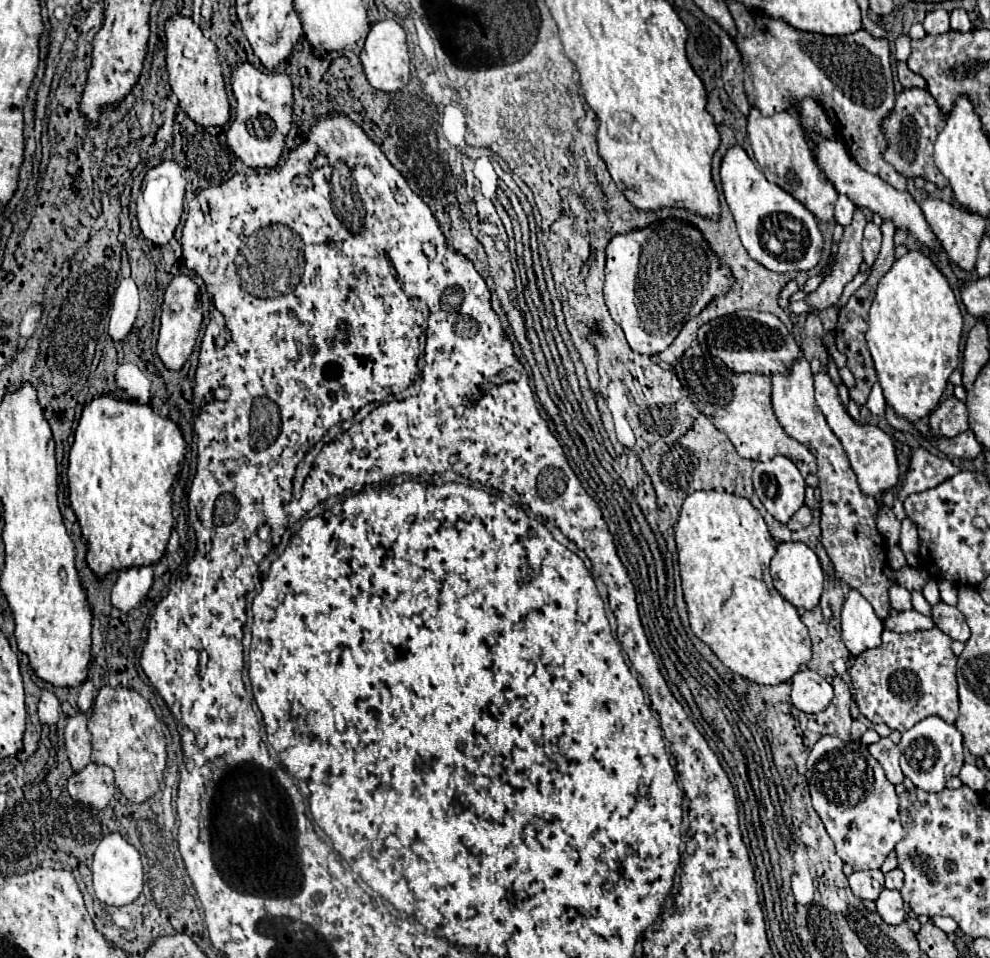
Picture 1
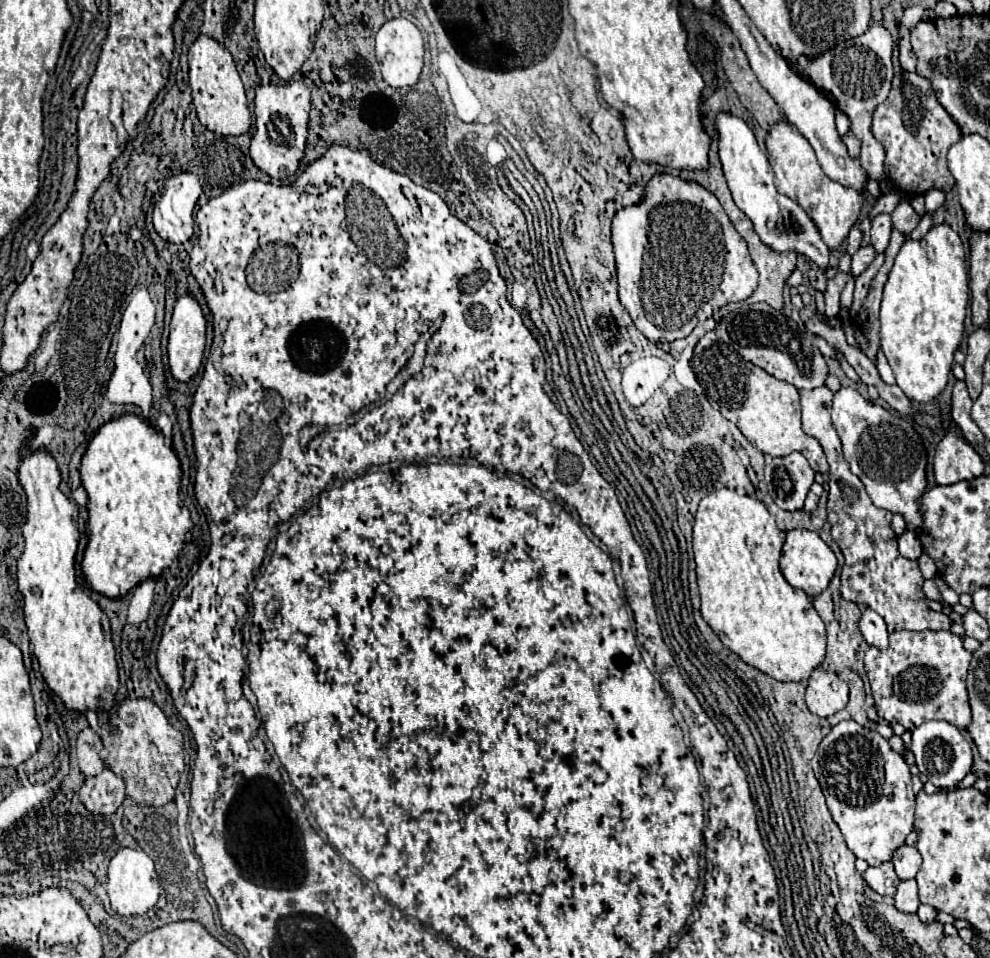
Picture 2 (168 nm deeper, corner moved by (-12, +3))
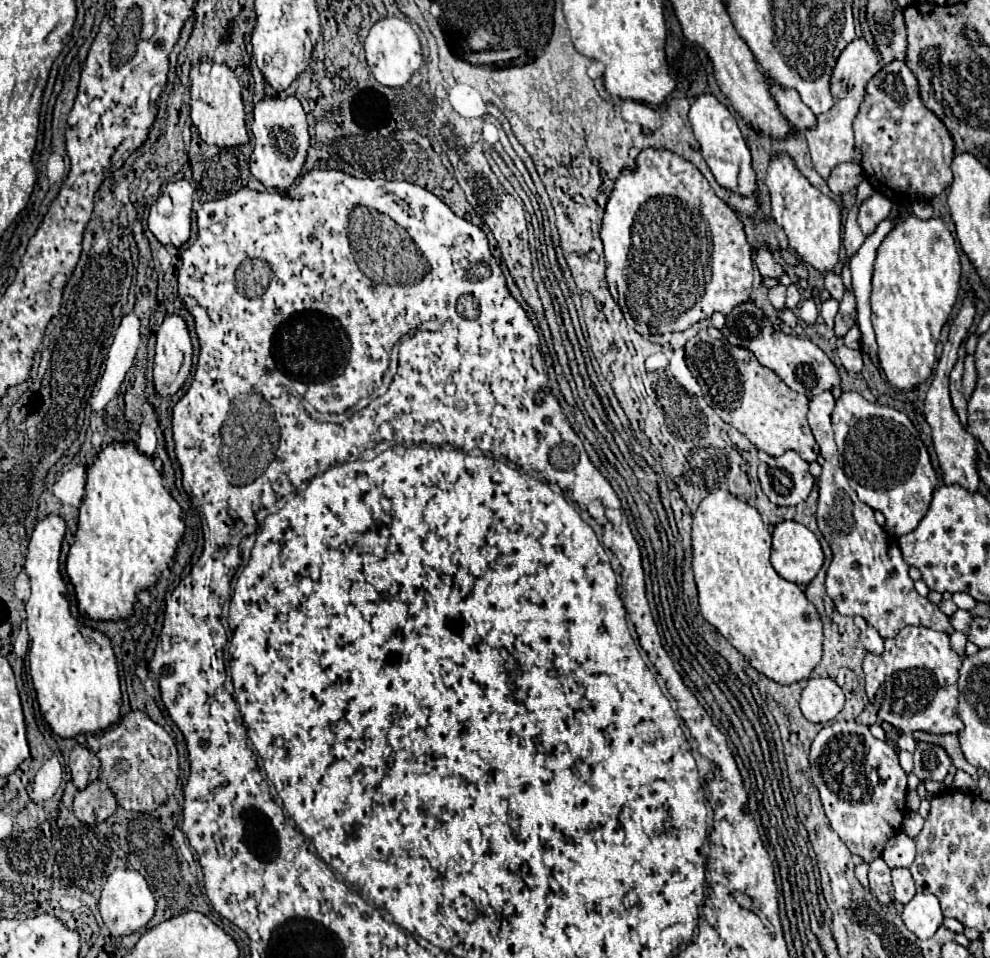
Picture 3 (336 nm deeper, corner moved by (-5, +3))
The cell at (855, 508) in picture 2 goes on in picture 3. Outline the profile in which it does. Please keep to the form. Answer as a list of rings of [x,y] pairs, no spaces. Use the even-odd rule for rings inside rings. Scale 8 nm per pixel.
[[[822,392],[810,398],[808,422],[812,434],[820,446],[820,454],[826,460],[822,466],[822,474],[818,480],[818,528],[822,536],[828,540],[832,548],[832,562],[826,570],[826,592],[834,600],[836,608],[844,616],[862,616],[870,626],[878,630],[878,634],[886,640],[900,632],[900,628],[908,624],[928,626],[932,630],[942,630],[952,634],[954,628],[950,618],[938,610],[928,598],[920,596],[914,590],[914,582],[908,576],[908,564],[900,556],[900,548],[888,536],[884,528],[880,528],[874,520],[874,510],[860,502],[856,492],[850,488],[846,474],[838,464],[838,452],[834,442],[834,432],[830,424],[830,414],[834,410],[834,396],[830,392]]]

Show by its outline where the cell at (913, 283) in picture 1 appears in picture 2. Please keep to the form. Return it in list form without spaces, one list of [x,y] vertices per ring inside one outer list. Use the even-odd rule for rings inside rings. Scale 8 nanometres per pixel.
[[[941,224],[929,230],[929,234],[917,242],[907,240],[899,254],[895,256],[895,264],[889,272],[887,284],[883,288],[881,300],[880,344],[889,366],[893,368],[897,386],[905,392],[907,398],[915,402],[933,402],[947,386],[949,374],[955,362],[955,352],[961,348],[963,332],[965,332],[965,316],[969,304],[969,276],[965,266],[963,242],[951,226]]]

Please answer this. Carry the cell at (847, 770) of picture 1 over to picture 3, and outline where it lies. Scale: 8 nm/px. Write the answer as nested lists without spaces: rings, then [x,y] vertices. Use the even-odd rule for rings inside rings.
[[[846,720],[832,722],[830,726],[824,726],[812,742],[810,770],[834,832],[842,838],[842,842],[848,846],[852,854],[864,858],[864,862],[868,864],[876,860],[882,854],[884,844],[892,836],[896,836],[896,832],[900,832],[904,820],[908,786],[906,786],[906,772],[898,764],[898,754],[894,752],[894,748],[874,738],[870,728],[864,724],[846,722]]]

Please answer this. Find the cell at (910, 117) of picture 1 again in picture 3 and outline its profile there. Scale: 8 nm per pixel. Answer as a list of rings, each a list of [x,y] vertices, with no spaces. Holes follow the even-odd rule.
[[[902,60],[882,66],[868,82],[864,104],[854,120],[854,146],[862,154],[866,180],[898,206],[932,200],[952,182],[952,138],[942,120],[922,104],[916,78]]]

